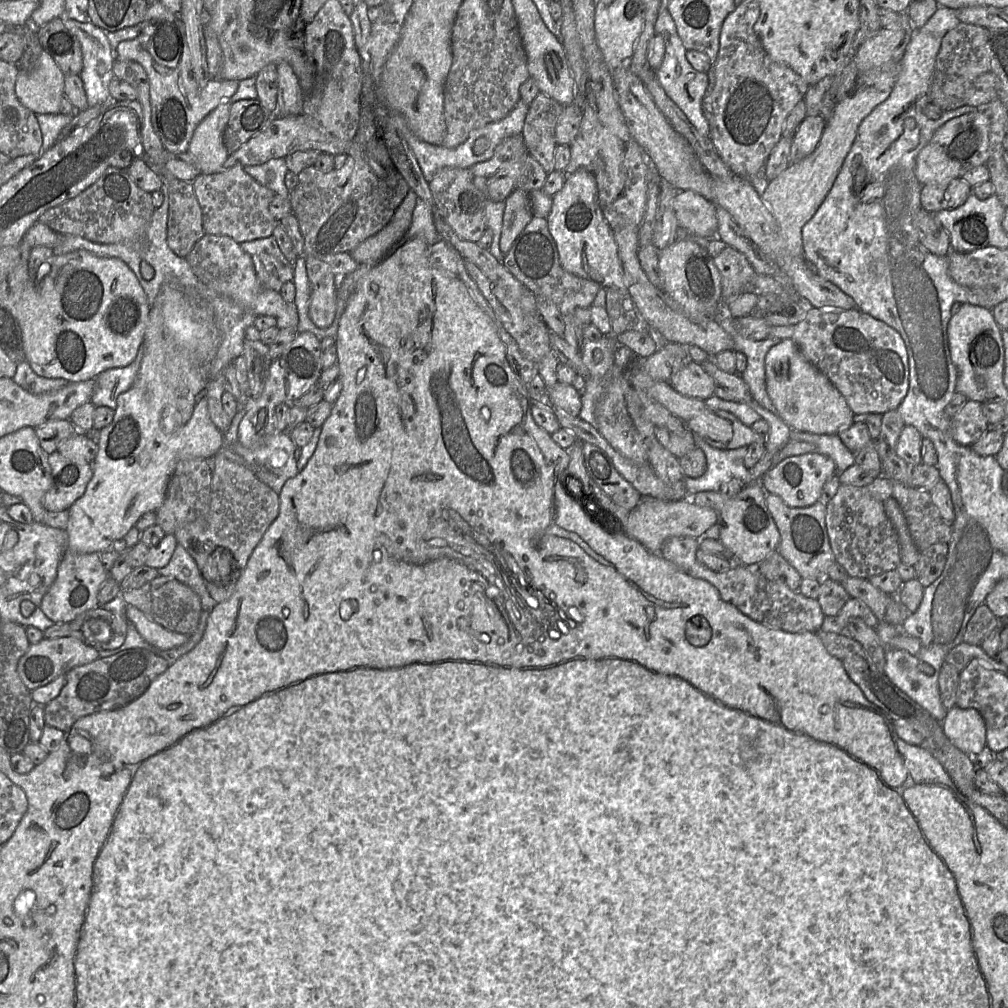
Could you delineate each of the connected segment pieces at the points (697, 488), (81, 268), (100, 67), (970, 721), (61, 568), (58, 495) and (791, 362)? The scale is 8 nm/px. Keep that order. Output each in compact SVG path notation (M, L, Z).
M693 434L697 447L703 450L707 469L699 478L684 478L684 485L687 490L687 498L698 492L718 492L722 483L738 478L745 485L752 483L750 469L744 466L744 456L747 446L736 449L718 449L705 443L696 434Z
M76 250L52 255L41 265L43 270L40 281L29 276L16 303L25 359L38 376L84 382L137 359L150 305L135 273L124 261Z
M59 18L80 41L83 68L79 74L83 81L88 107L114 101L109 95L109 84L114 78L116 60L106 32L91 22L83 23L70 18Z
M953 707L942 721L942 729L950 742L969 756L976 756L986 746L986 725L976 709Z
M66 550L57 569L57 576L41 602L43 613L55 624L70 623L80 614L98 608L98 593L108 578L98 553L81 554Z
M57 450L48 455L51 486L42 504L47 512L69 510L85 493L93 476L93 463L77 463L63 457Z
M791 339L781 340L765 356L766 391L777 415L792 431L834 435L850 427L854 413L830 380L808 362Z

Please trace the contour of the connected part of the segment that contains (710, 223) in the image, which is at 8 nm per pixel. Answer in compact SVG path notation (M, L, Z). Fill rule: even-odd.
M691 190L679 191L673 200L678 226L708 239L717 238L715 204Z

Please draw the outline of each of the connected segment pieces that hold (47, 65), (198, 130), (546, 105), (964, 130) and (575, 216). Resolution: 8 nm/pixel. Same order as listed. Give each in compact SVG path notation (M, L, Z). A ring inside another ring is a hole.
M43 50L34 67L19 71L15 93L20 103L35 114L61 113L64 74L51 55Z
M231 103L218 104L195 128L187 153L192 157L201 174L222 171L228 157L223 134L229 119Z
M539 92L529 105L522 136L529 155L536 159L547 175L554 171L555 128L565 106Z
M979 111L953 118L937 129L916 157L914 174L921 185L946 185L967 171L985 165L989 120Z
M580 168L566 176L562 189L553 196L546 221L557 246L560 264L565 271L594 281L604 289L628 289L613 230L599 206L596 180L590 171Z

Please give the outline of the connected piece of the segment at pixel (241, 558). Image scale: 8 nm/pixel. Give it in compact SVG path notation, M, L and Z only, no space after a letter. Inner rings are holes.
M222 447L210 459L210 468L213 477L208 513L176 530L174 536L192 556L201 572L204 566L207 567L208 558L216 548L225 548L231 552L233 564L229 582L224 585L206 582L211 598L220 604L233 595L251 554L277 518L279 495L257 479L243 458L236 455L229 447Z

